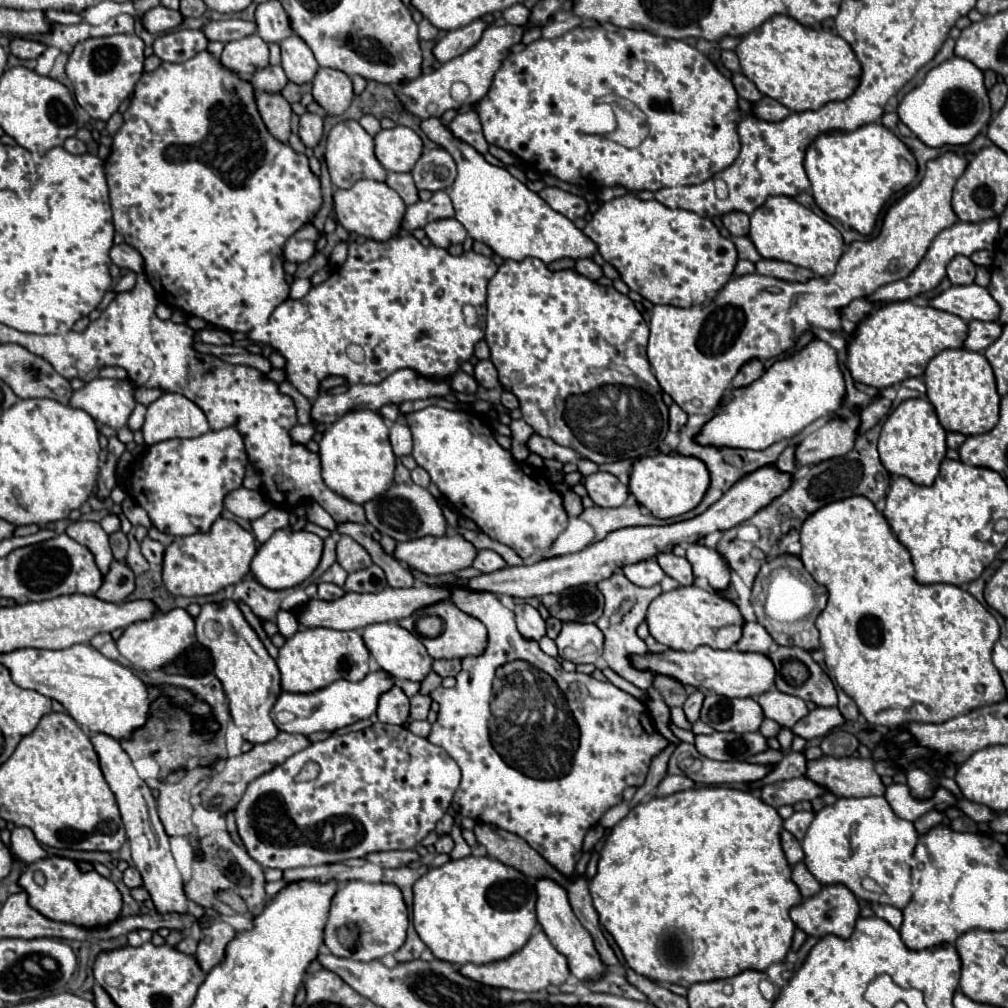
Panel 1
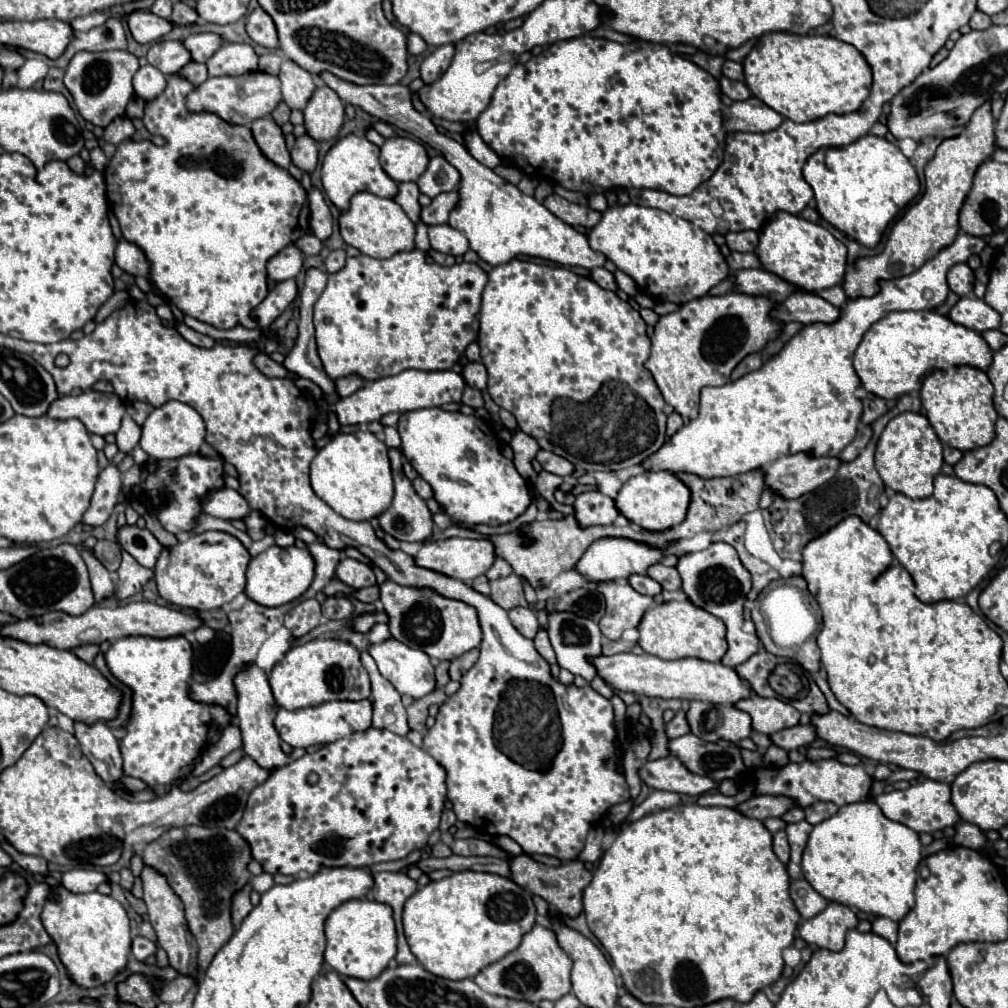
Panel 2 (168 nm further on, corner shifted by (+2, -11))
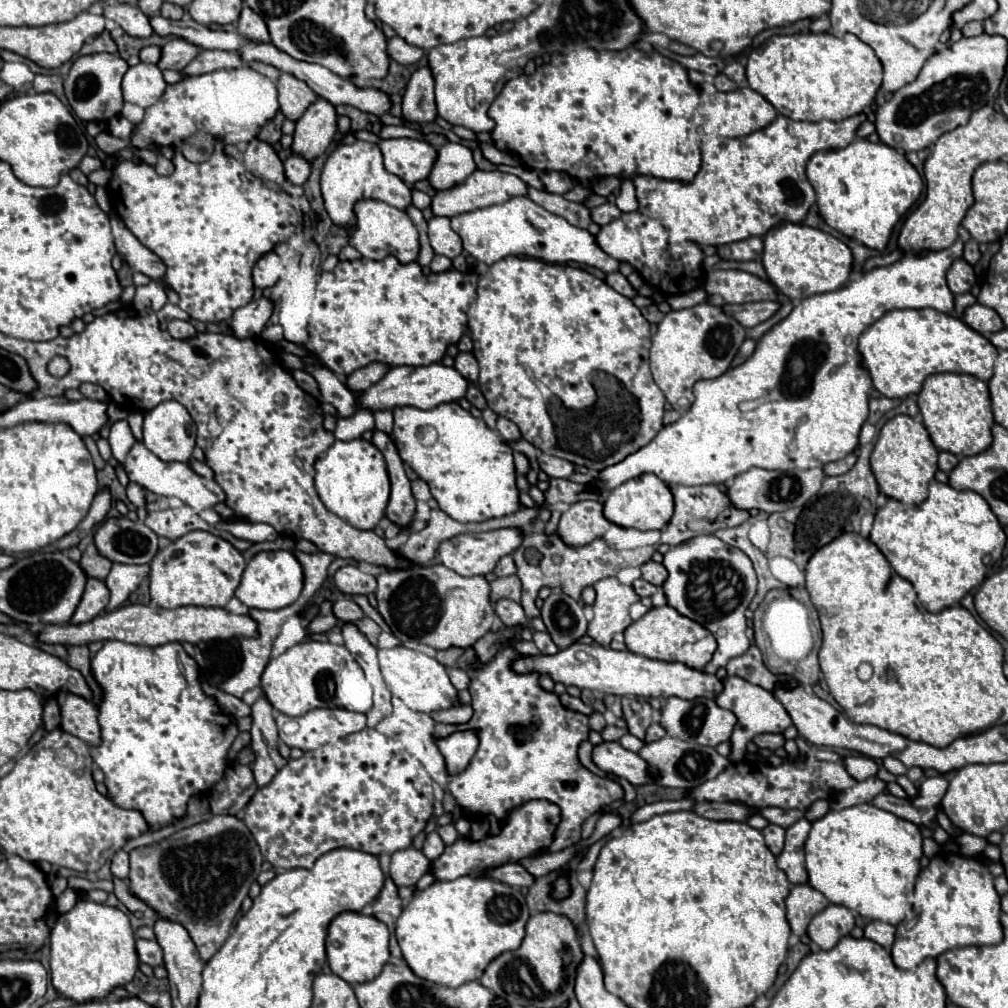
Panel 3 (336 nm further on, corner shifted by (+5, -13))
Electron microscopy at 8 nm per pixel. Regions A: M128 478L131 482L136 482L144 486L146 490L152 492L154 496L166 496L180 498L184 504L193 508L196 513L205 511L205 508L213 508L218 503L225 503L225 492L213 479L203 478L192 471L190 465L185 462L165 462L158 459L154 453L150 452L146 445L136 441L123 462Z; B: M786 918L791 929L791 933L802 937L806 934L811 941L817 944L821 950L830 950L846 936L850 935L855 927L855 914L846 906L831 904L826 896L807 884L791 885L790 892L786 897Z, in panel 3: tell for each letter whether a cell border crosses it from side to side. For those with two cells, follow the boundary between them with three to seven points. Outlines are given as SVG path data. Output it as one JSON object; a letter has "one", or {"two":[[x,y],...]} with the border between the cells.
{"A":"one","B":{"two":[[830,904],[826,905],[809,922],[806,929],[807,932]]}}

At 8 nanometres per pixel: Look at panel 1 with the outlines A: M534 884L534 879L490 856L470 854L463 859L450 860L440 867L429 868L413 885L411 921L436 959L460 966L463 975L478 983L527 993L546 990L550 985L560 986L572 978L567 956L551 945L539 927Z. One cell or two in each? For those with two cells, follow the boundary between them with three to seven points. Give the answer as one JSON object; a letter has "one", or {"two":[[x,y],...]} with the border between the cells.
{"A":{"two":[[538,926],[517,950],[505,958],[483,963],[467,962],[460,966]]}}

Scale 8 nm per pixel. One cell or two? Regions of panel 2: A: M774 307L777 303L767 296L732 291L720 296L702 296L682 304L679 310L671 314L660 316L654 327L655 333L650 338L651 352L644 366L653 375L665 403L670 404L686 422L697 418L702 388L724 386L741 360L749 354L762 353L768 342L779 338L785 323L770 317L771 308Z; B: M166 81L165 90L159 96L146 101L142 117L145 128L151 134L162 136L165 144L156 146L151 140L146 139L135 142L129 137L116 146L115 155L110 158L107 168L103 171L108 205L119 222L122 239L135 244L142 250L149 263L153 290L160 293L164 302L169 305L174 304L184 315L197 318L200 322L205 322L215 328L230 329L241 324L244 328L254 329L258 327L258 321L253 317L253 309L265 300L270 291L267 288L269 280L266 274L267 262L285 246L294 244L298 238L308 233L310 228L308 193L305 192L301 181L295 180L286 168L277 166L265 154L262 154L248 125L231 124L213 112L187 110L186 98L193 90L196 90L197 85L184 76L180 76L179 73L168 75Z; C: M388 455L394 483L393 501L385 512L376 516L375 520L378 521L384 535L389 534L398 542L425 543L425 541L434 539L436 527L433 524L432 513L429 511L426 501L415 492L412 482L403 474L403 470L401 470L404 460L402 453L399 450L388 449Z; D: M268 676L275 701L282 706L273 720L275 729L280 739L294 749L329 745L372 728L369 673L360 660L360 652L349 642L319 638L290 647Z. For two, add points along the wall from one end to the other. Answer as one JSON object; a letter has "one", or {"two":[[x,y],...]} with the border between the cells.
{"A":"one","B":"one","C":"one","D":{"two":[[369,699],[333,699],[298,709],[282,708]]}}

